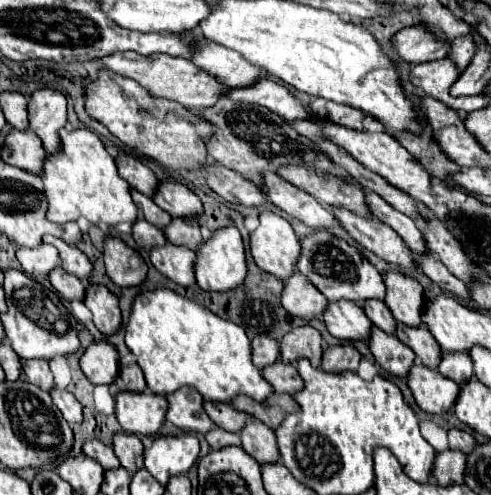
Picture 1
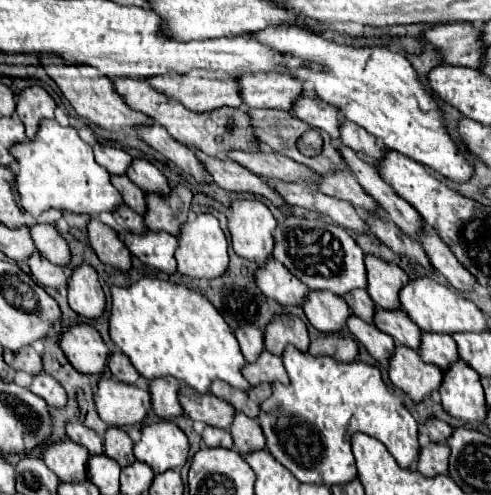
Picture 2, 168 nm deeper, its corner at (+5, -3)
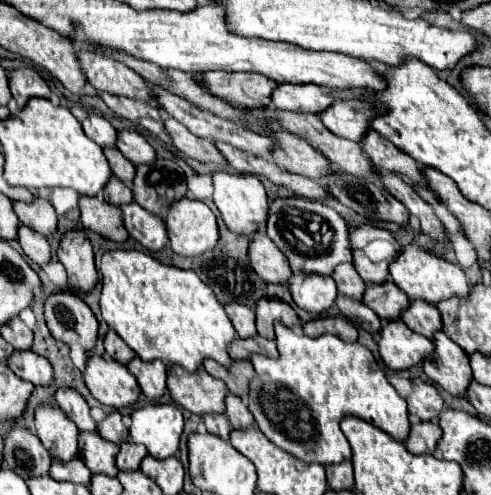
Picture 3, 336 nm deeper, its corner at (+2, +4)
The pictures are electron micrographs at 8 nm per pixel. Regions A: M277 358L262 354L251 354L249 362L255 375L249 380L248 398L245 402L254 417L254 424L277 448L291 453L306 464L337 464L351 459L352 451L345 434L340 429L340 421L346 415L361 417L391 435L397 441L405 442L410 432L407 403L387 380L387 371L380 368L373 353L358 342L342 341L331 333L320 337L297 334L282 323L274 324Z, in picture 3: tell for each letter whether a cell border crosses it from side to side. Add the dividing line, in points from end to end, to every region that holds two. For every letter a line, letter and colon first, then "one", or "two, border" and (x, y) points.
A: one

